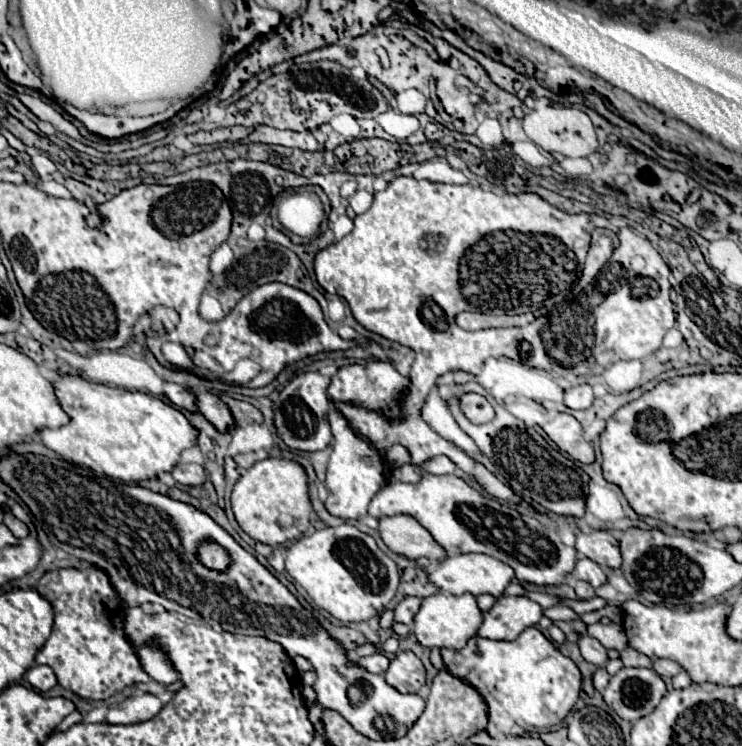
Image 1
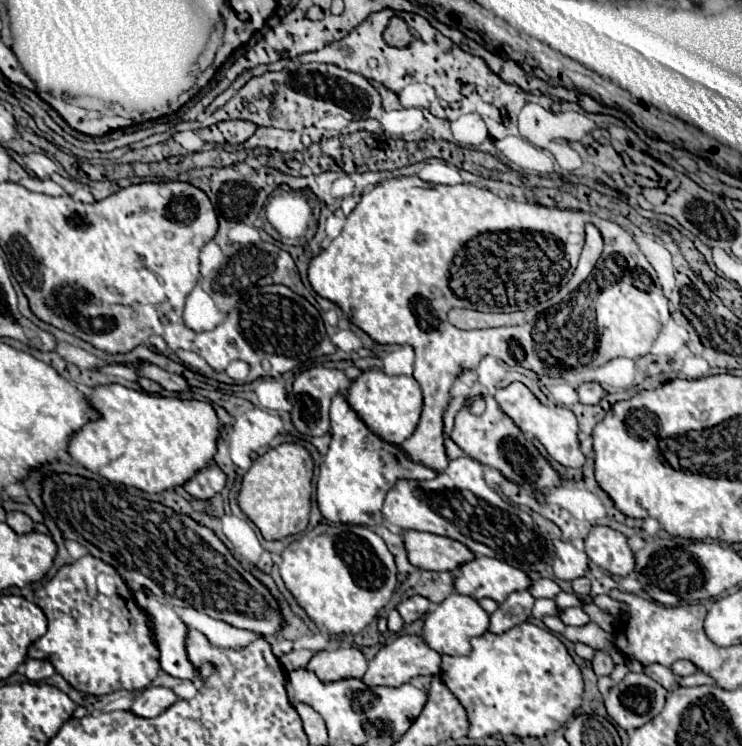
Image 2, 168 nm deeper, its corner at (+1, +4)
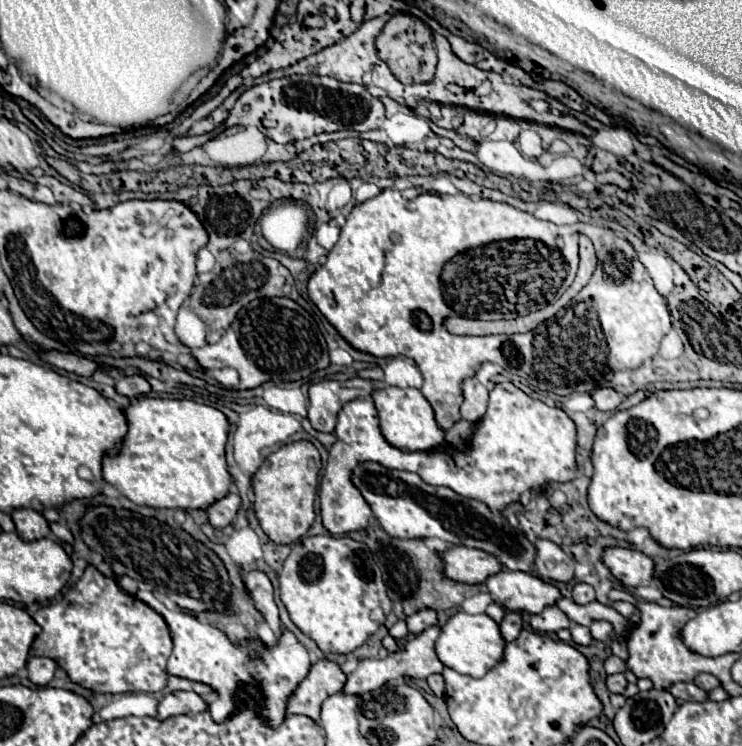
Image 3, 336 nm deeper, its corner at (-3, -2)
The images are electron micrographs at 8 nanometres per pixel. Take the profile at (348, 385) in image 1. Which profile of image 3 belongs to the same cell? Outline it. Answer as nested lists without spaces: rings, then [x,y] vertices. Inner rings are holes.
[[[378,388],[372,392],[372,400],[378,410],[380,418],[380,430],[382,436],[388,440],[388,444],[400,448],[400,450],[432,450],[442,444],[444,430],[438,428],[434,420],[432,406],[416,388]]]

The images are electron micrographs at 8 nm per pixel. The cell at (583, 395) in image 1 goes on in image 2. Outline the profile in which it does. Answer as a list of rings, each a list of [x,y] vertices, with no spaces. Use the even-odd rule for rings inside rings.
[[[588,382],[588,384],[582,384],[578,390],[578,396],[580,396],[580,402],[584,404],[598,404],[604,396],[604,388],[596,382]]]

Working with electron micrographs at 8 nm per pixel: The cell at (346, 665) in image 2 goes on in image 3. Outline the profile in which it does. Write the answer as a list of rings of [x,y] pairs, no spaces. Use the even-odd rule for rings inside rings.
[[[328,658],[318,660],[316,664],[312,664],[298,690],[292,694],[288,702],[288,714],[302,714],[318,722],[322,702],[326,700],[326,696],[342,692],[346,678],[348,674],[338,666],[338,662]]]

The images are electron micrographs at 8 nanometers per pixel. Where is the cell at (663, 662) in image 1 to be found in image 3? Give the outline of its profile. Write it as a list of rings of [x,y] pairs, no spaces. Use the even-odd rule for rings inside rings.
[[[698,674],[698,676],[694,678],[694,684],[696,684],[698,688],[702,688],[702,690],[712,690],[712,688],[720,686],[718,678],[714,678],[712,674]]]

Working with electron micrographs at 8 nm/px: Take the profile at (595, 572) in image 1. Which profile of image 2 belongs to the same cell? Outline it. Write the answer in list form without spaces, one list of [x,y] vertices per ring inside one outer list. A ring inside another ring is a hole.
[[[554,540],[554,562],[552,570],[554,576],[560,580],[574,580],[588,572],[588,556],[584,552],[578,552],[570,542]]]

